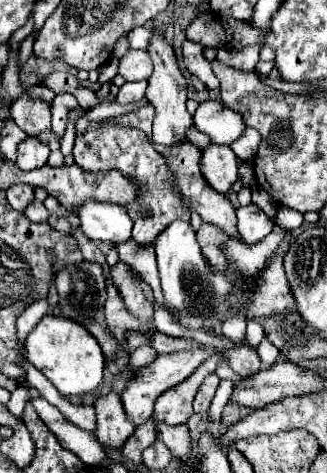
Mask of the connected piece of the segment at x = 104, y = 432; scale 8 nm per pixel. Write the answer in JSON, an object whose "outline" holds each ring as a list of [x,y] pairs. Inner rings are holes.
{"outline":[[[118,393],[102,395],[94,401],[96,411],[96,437],[102,445],[120,449],[122,443],[134,433],[134,423],[128,421],[122,399]]]}

